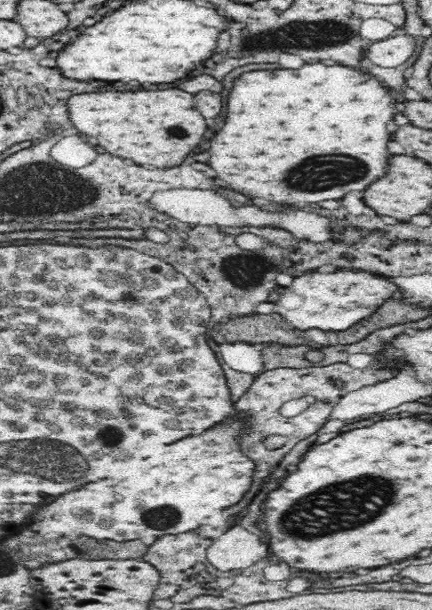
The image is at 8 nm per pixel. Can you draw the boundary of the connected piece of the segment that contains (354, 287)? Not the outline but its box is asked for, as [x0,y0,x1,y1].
[270,269,398,330]

